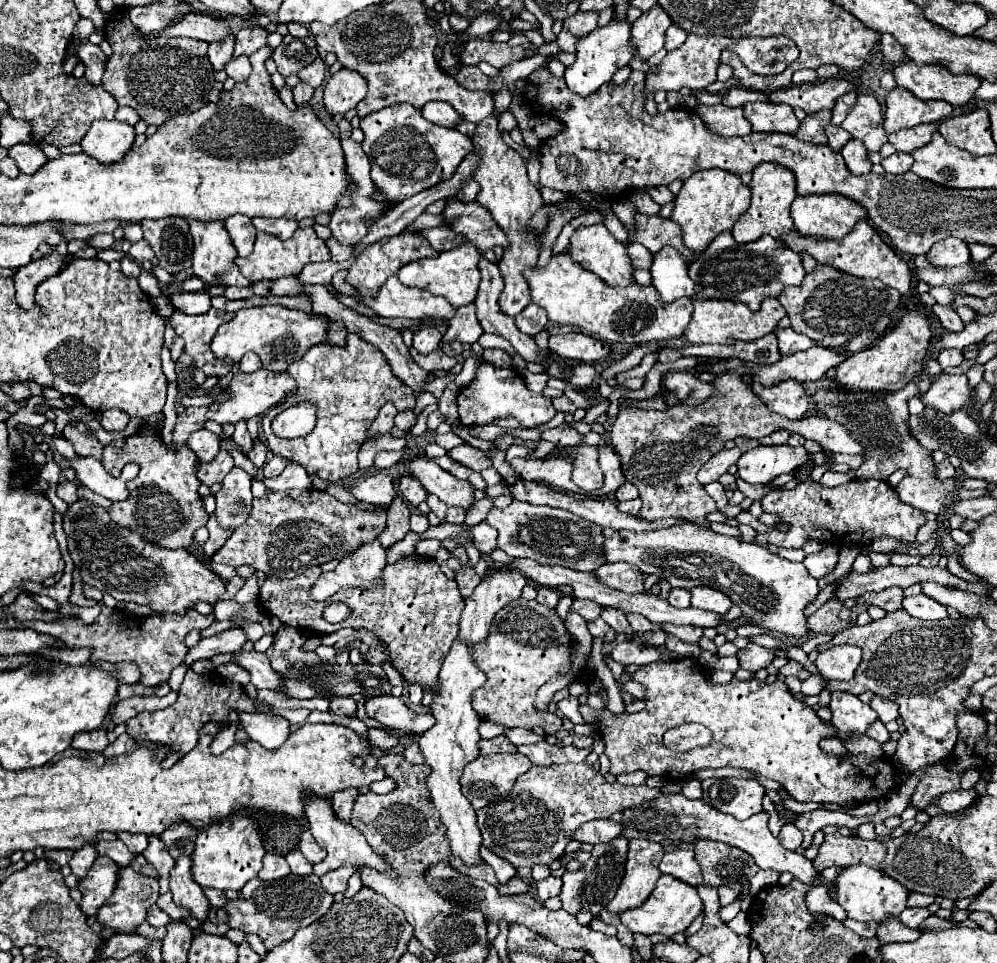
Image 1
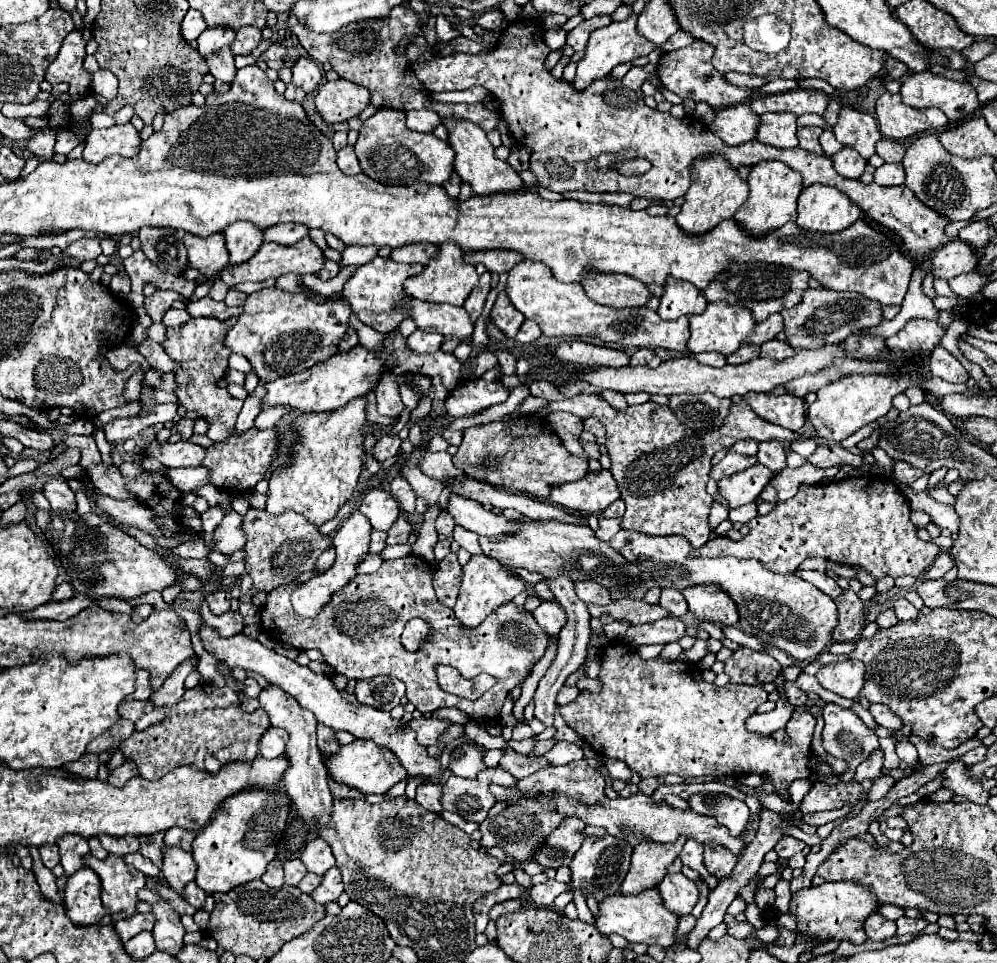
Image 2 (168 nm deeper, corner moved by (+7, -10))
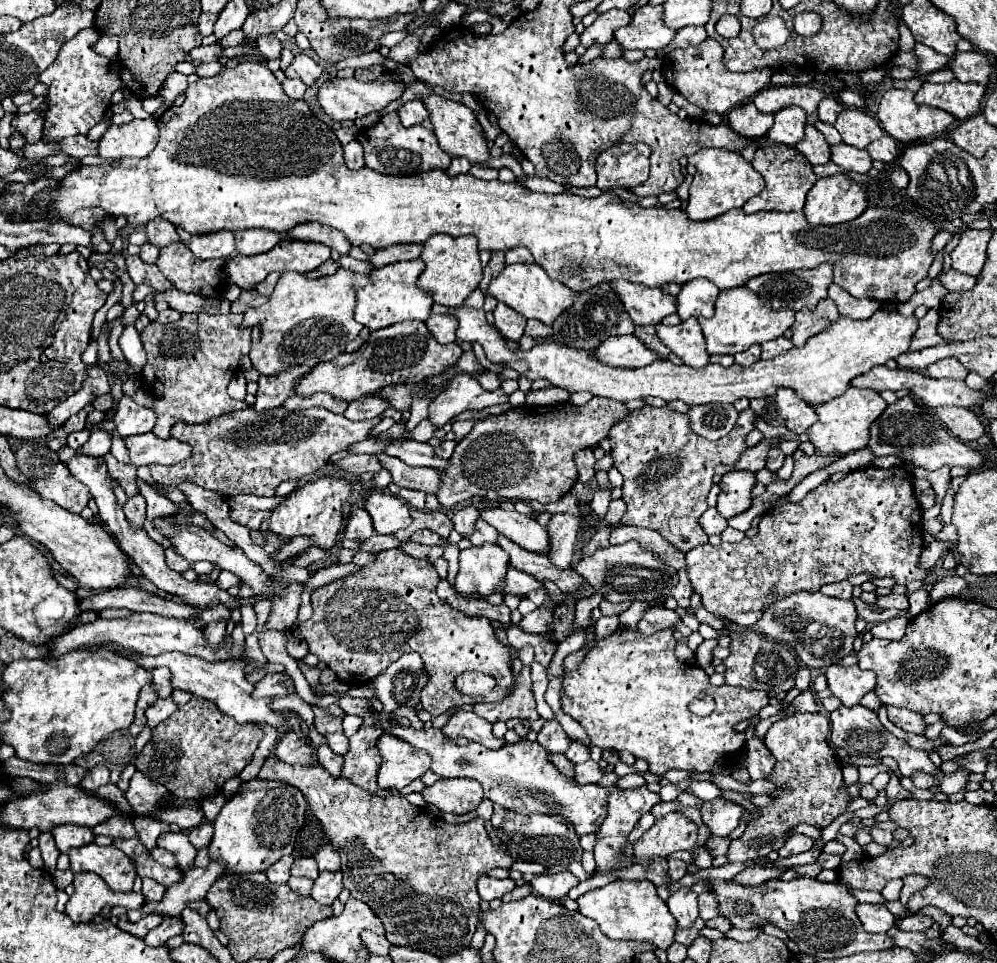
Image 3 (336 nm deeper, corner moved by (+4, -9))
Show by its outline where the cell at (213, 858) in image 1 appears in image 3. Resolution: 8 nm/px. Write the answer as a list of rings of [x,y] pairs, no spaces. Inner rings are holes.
[[[262,778],[244,782],[212,822],[214,836],[208,846],[210,860],[224,862],[226,874],[268,870],[282,856],[292,854],[298,830],[304,824],[304,812],[306,800],[298,788]]]

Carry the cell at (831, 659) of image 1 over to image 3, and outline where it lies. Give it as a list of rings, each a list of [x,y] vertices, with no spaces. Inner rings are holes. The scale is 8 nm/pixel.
[[[830,666],[826,668],[830,692],[842,700],[844,706],[860,704],[862,696],[876,686],[876,674],[870,670],[860,670],[858,666]]]

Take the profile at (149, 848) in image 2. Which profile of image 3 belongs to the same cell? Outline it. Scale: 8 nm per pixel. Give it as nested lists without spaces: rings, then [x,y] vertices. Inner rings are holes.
[[[138,818],[138,822],[132,822],[136,832],[138,832],[138,840],[148,848],[156,848],[156,840],[162,832],[168,832],[170,826],[160,822],[160,820],[152,820],[152,818]]]

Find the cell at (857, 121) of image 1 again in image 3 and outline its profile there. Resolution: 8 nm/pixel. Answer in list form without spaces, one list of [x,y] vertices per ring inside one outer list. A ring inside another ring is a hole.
[[[844,108],[838,114],[834,128],[840,132],[844,144],[856,148],[866,148],[870,142],[878,140],[884,134],[878,120],[856,108]]]

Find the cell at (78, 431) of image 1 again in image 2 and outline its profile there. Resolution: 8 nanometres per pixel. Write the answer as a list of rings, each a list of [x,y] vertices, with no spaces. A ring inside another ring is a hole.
[[[93,465],[87,469],[87,473],[89,473],[91,485],[97,487],[103,495],[111,495],[113,499],[135,499],[135,495],[125,491],[123,475],[119,473],[119,469],[115,465],[113,467]]]

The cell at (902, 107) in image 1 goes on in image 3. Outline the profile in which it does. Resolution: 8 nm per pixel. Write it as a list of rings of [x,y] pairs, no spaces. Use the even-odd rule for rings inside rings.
[[[890,88],[884,92],[878,106],[878,120],[884,130],[900,142],[914,142],[936,136],[954,124],[954,116],[940,110],[914,104],[910,90]]]

